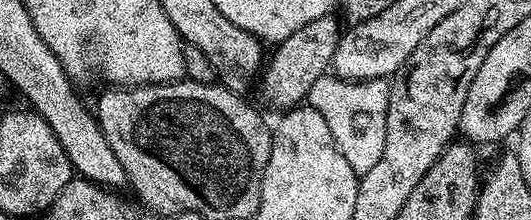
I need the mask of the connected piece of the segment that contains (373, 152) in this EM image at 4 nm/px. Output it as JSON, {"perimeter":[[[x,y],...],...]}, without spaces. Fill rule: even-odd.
{"perimeter":[[[387,79],[365,80],[363,83],[352,82],[344,89],[336,88],[332,92],[332,100],[315,105],[318,114],[326,118],[330,126],[330,134],[334,134],[334,142],[350,162],[350,166],[357,174],[370,170],[382,158],[382,146],[386,146],[386,110],[388,109],[388,90],[390,84]]]}

